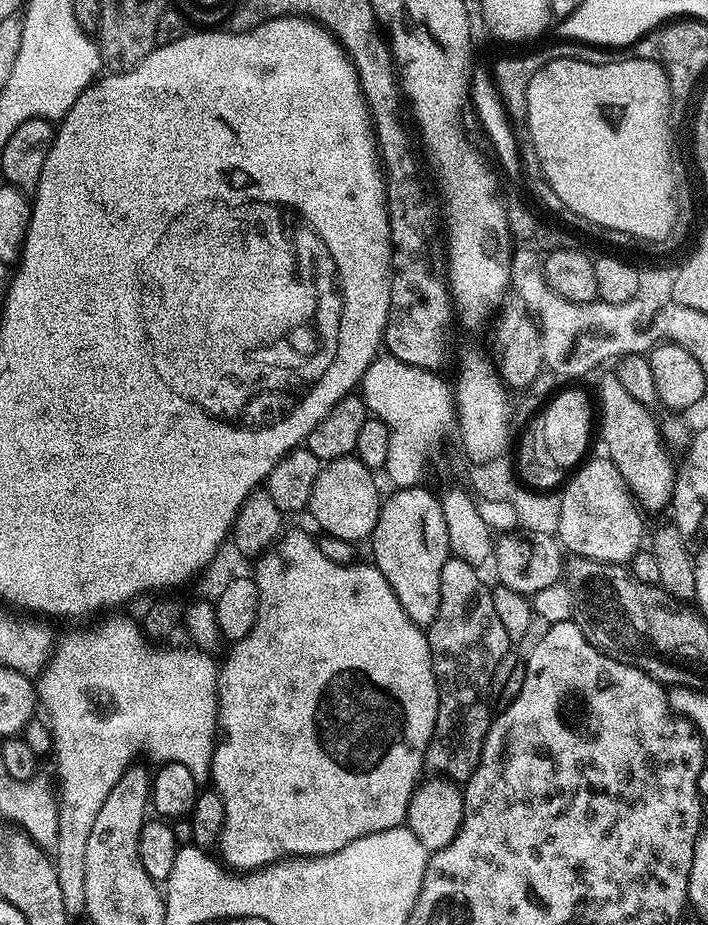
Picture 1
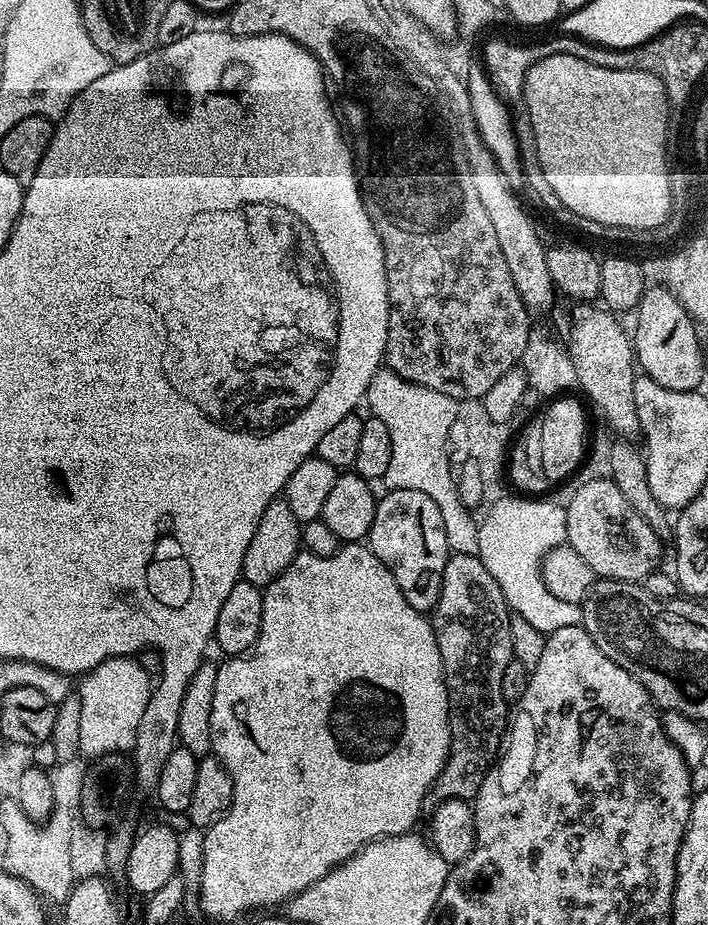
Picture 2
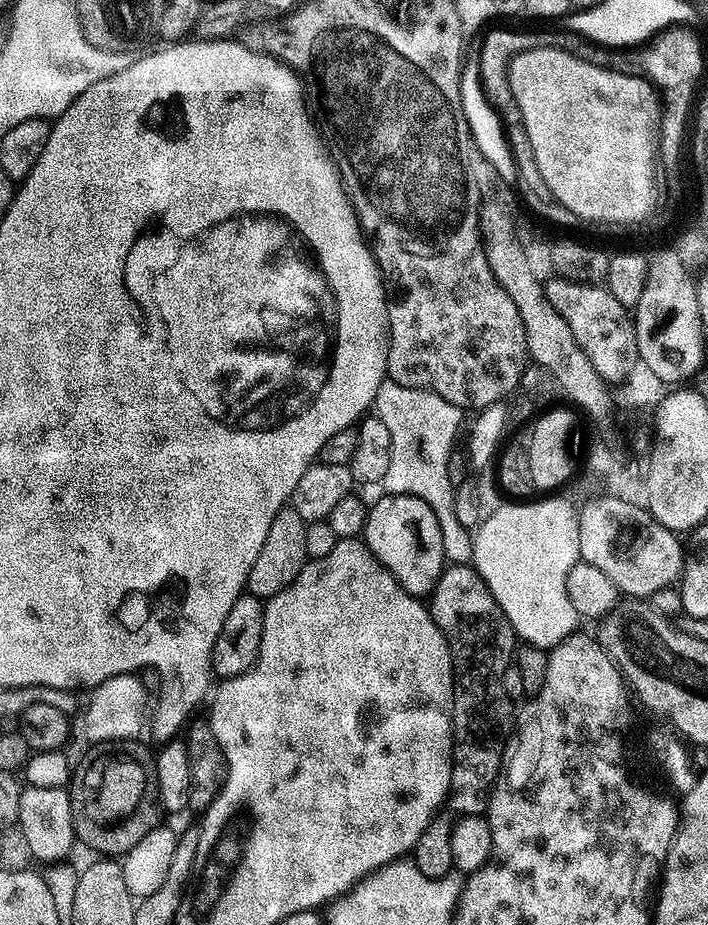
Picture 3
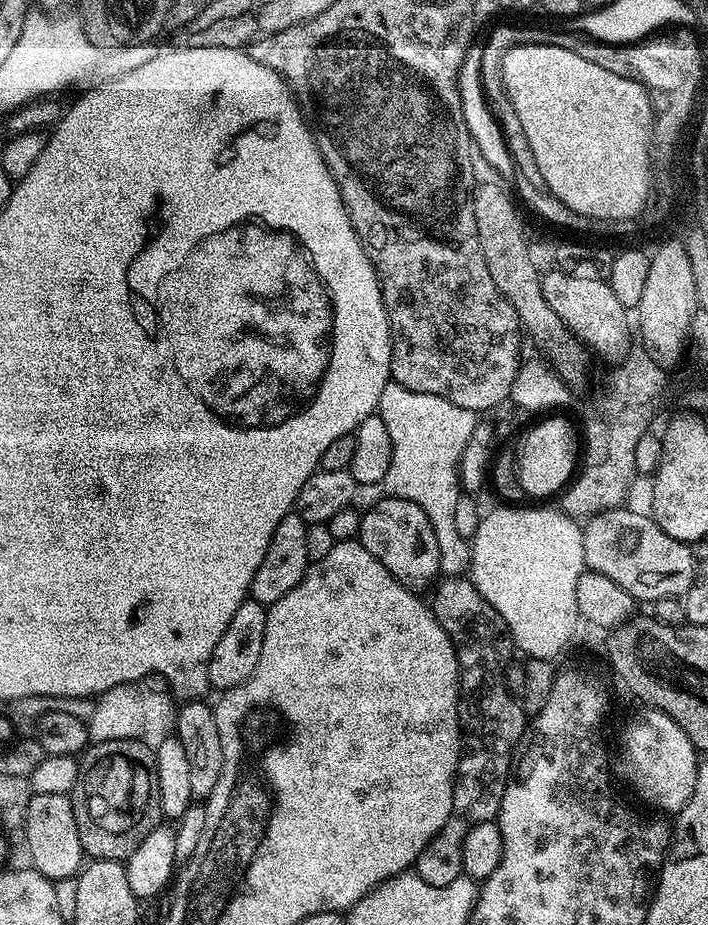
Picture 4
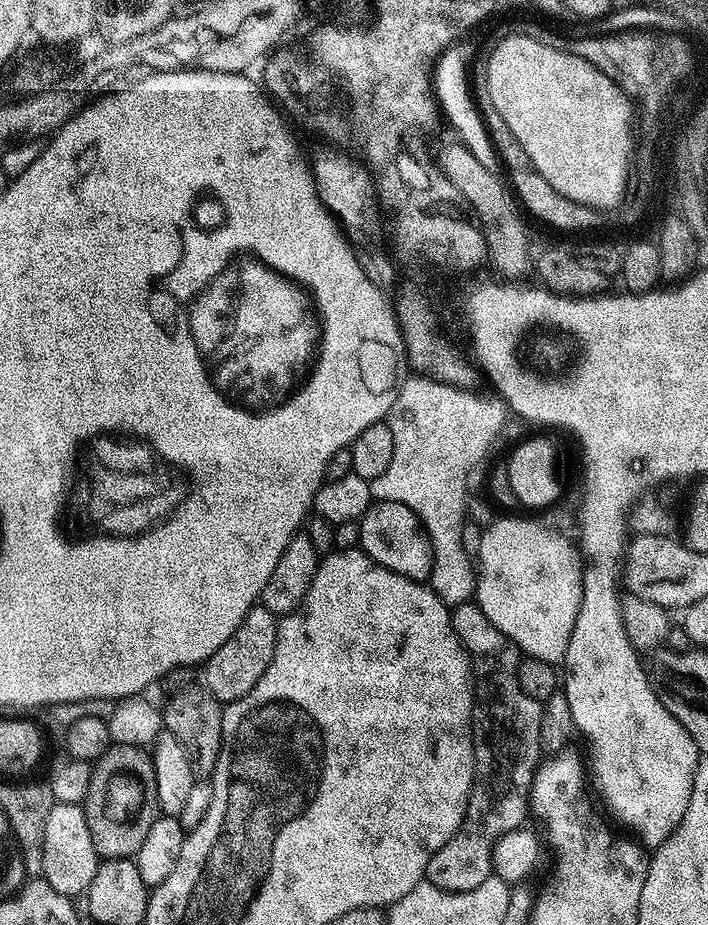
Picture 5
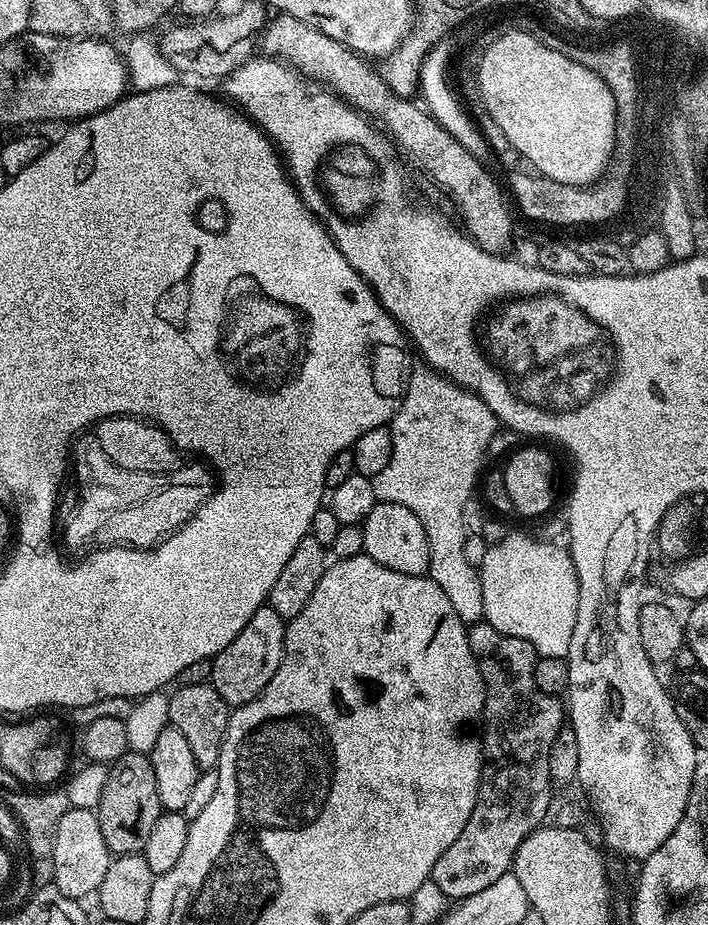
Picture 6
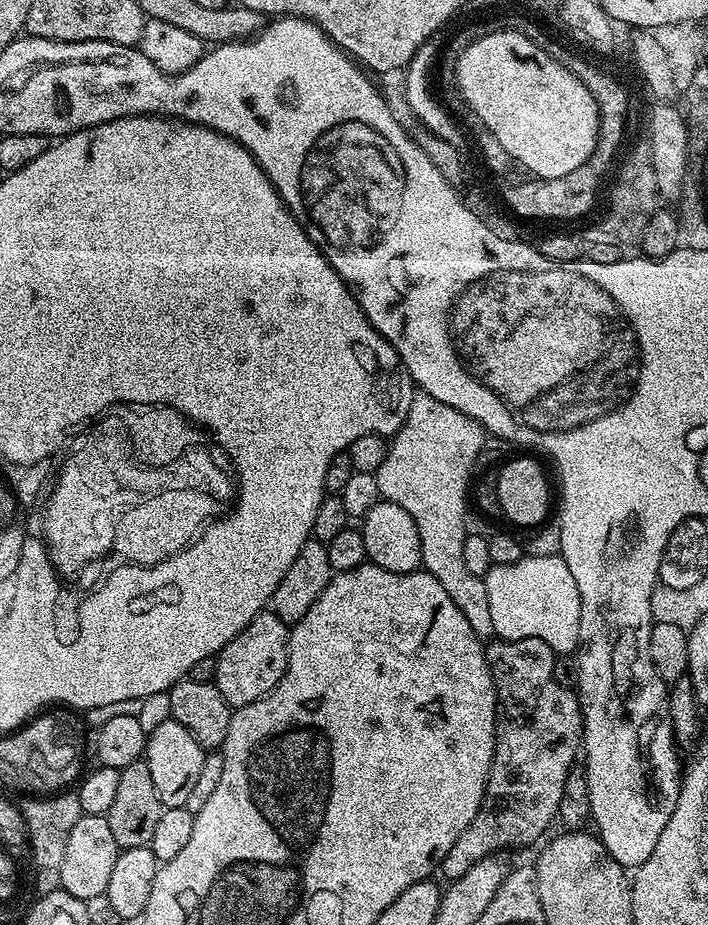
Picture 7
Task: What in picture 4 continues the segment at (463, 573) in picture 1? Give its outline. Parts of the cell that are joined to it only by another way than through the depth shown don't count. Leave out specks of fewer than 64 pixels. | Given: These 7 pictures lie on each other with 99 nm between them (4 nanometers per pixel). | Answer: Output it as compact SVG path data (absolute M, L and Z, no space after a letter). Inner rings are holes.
M451 576L441 579L435 588L436 593L433 594L432 600L430 599L432 613L434 618L438 618L442 630L446 630L460 663L462 755L460 765L456 767L456 779L452 785L452 807L455 815L468 820L469 825L481 824L487 820L495 821L500 815L504 791L509 786L510 773L514 768L512 751L524 736L524 719L526 719L523 703L509 692L508 683L504 677L508 672L508 665L514 660L512 636L508 633L502 614L498 614L498 610L494 610L494 606L490 606L486 598L482 598L482 594L471 579L464 576Z

